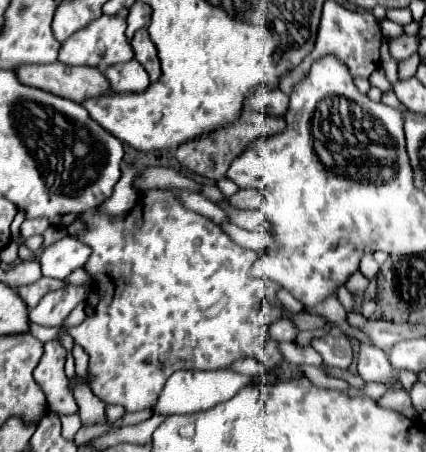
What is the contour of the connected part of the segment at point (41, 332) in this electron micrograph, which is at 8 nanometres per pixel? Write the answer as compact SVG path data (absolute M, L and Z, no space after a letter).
M168 190L142 194L132 212L120 220L112 220L100 212L86 212L82 218L88 222L88 228L78 234L78 238L92 248L92 256L84 268L90 270L90 274L94 272L100 304L94 316L88 316L80 326L60 326L54 328L54 336L46 336L46 328L30 322L30 332L42 342L58 338L62 332L72 336L90 356L88 368L98 374L90 388L104 402L120 404L128 412L138 412L156 404L164 382L180 368L214 370L242 356L254 356L266 368L274 368L282 360L278 342L268 338L268 326L276 320L276 312L270 308L276 302L278 286L250 276L250 268L260 252L246 250L232 242L210 218L182 208Z

